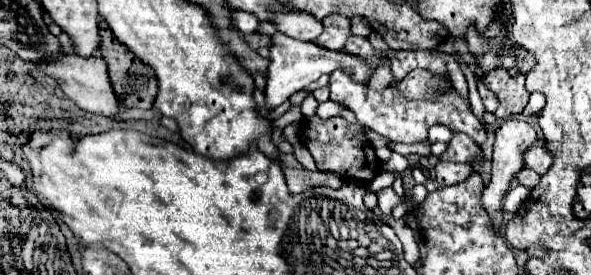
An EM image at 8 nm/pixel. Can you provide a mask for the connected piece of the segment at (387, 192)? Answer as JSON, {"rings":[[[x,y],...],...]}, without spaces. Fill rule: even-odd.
{"rings":[[[393,187],[391,189],[379,189],[377,191],[377,197],[379,197],[379,209],[387,215],[391,213],[391,209],[395,209],[399,203],[409,203],[411,201],[411,195],[403,195],[399,197]]]}

